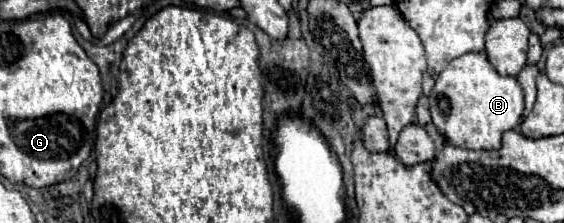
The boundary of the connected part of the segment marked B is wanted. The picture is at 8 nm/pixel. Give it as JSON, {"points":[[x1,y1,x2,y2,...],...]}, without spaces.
{"points":[[469,52,451,60,437,76,429,106,433,124,451,144,471,150,497,150,501,146,501,134,519,124,523,88,515,76,501,76,485,52]]}

